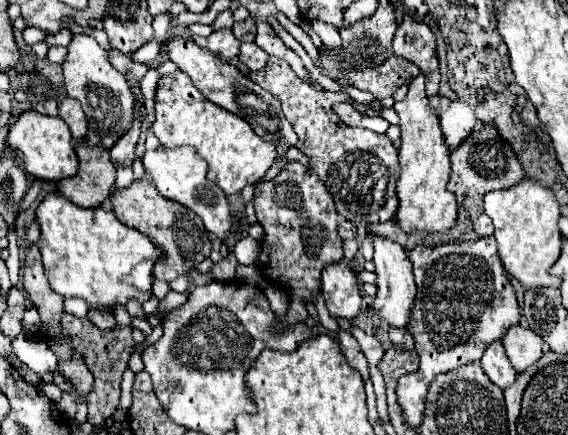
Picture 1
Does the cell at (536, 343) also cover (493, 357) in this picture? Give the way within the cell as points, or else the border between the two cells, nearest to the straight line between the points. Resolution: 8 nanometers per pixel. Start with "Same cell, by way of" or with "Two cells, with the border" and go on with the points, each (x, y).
Two cells, with the border (501, 340), (502, 344), (504, 345), (506, 354), (508, 355), (508, 358), (510, 359), (510, 362), (512, 363), (512, 366), (516, 369), (517, 373)

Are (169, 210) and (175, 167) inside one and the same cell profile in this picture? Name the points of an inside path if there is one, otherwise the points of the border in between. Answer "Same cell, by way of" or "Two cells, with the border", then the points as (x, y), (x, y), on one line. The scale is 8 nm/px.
Two cells, with the border (147, 175), (153, 180), (157, 191), (160, 191), (160, 194), (165, 196), (165, 199), (175, 200), (197, 215)

